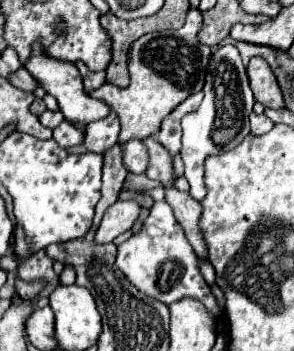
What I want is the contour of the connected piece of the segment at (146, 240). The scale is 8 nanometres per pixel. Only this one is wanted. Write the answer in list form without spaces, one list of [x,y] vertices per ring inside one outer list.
[[[154,202],[140,232],[136,232],[118,246],[116,266],[124,272],[130,284],[134,284],[140,292],[152,296],[154,300],[160,300],[166,306],[184,298],[192,298],[202,302],[216,320],[222,318],[224,310],[220,308],[210,286],[204,282],[196,264],[196,254],[188,244],[178,220],[174,218],[172,208],[166,202]]]

